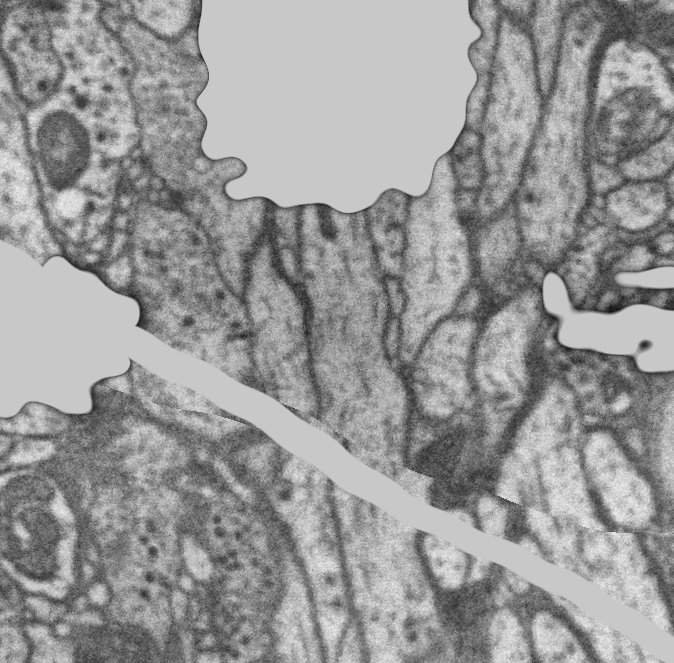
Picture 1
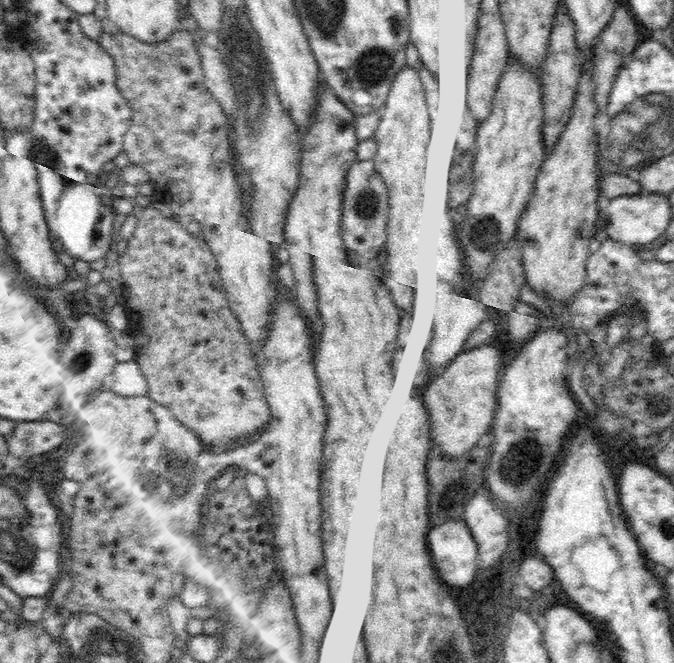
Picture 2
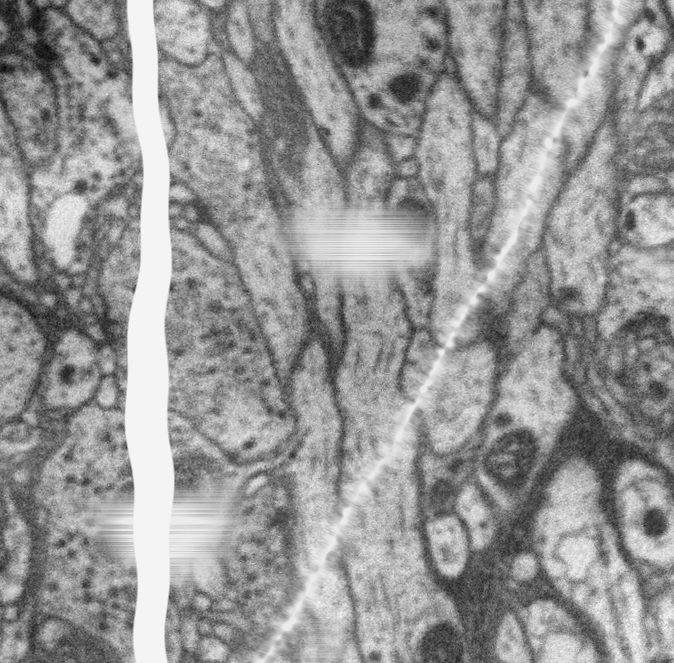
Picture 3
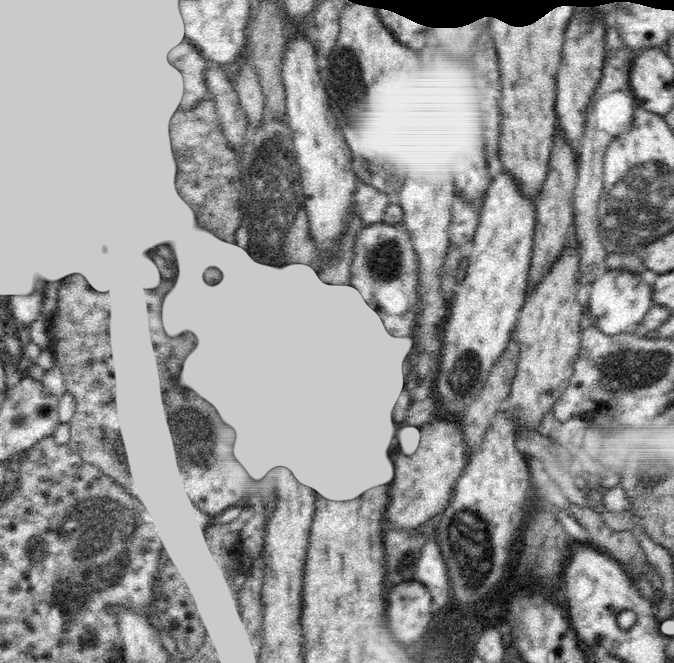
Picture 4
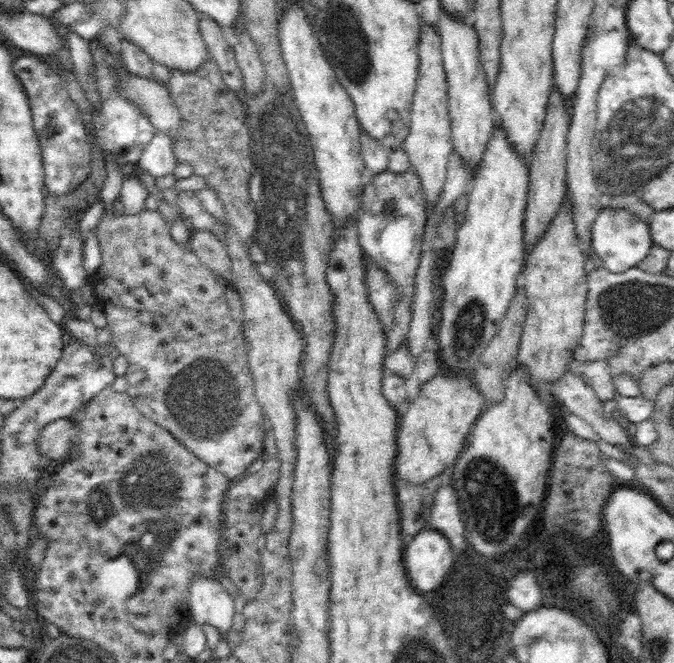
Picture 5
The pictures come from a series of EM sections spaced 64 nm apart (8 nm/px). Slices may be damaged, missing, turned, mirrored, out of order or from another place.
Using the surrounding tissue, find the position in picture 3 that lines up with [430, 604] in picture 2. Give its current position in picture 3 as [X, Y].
[427, 593]

